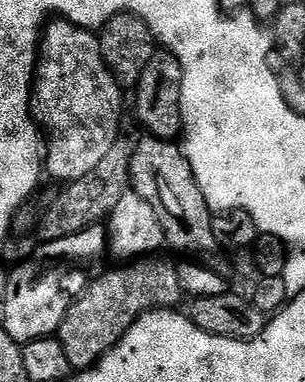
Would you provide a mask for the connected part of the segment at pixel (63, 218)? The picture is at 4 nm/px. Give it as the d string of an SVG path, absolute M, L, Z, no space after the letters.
M119 140L108 148L108 156L88 172L88 176L80 176L80 180L63 185L62 190L54 198L54 203L46 210L42 223L38 226L39 243L64 240L68 236L76 236L76 232L84 232L89 226L97 226L109 219L110 213L120 204L120 196L131 189L130 161L135 143Z

